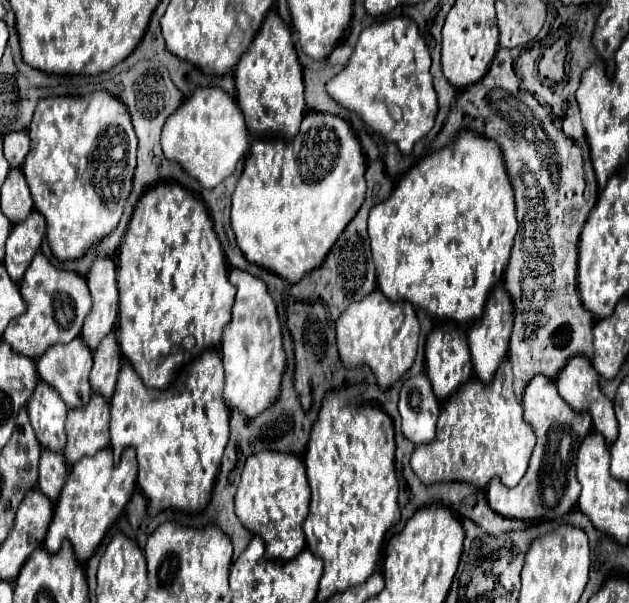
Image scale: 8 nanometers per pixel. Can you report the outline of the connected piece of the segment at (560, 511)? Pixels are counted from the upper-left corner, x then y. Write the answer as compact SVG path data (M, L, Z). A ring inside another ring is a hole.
M535 375L523 395L523 419L533 427L537 443L531 453L529 469L521 483L513 489L505 487L499 479L493 479L487 487L489 507L503 517L521 521L549 521L569 513L579 499L579 483L575 477L575 457L585 435L591 433L591 415L585 411L573 411L557 393L555 381L545 375Z

